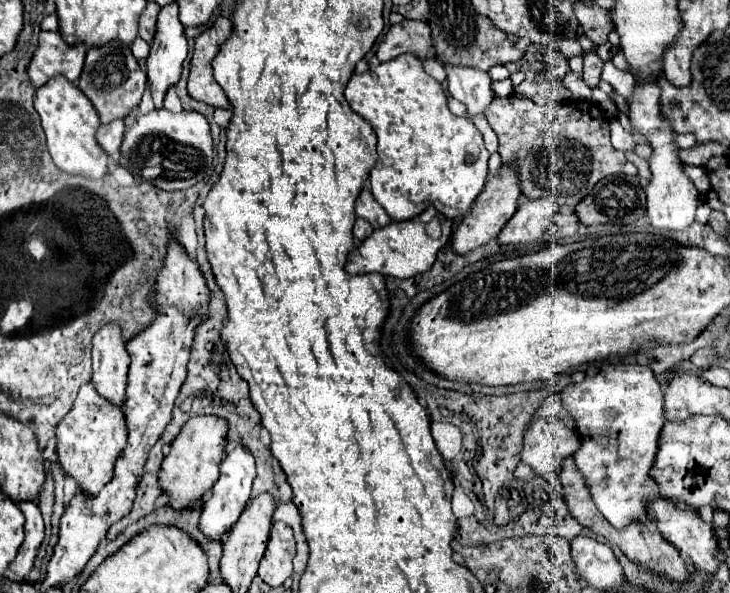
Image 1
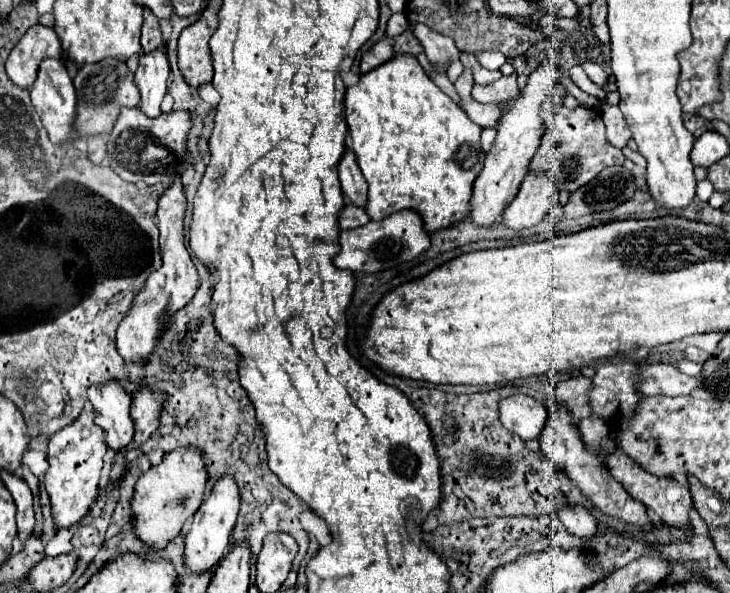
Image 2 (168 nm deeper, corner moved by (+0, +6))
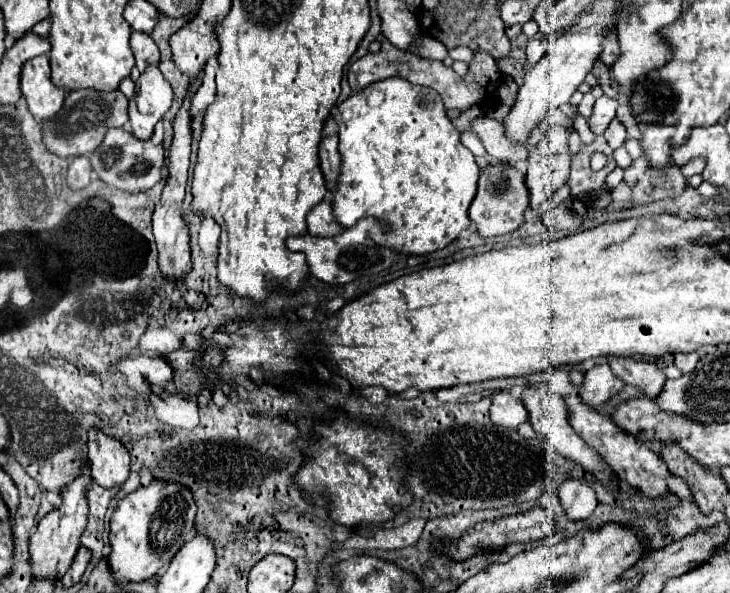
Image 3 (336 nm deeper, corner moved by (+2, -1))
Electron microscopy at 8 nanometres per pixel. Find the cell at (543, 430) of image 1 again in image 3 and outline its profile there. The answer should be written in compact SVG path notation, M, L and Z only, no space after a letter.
M496 392L492 396L492 406L490 406L490 418L494 424L508 428L508 430L518 430L520 424L528 422L528 410L524 408L524 402L508 392Z

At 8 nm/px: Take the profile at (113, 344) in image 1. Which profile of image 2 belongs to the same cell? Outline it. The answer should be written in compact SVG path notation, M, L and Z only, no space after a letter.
M108 381L102 387L90 387L88 399L96 415L94 423L104 429L108 449L118 453L128 447L134 435L128 393L116 381Z

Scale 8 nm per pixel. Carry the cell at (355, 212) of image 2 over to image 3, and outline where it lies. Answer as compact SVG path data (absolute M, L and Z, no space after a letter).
M328 194L318 206L308 212L308 232L312 236L336 236L346 228L336 222L332 212L332 194Z

